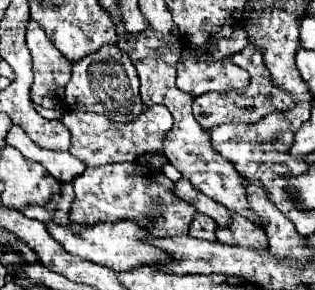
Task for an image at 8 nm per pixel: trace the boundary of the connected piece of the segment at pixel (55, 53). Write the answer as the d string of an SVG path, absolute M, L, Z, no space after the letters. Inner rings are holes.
M36 21L28 23L26 43L32 53L34 85L30 97L46 109L66 109L64 87L70 81L72 63L46 39L46 33Z

